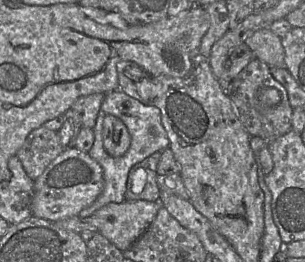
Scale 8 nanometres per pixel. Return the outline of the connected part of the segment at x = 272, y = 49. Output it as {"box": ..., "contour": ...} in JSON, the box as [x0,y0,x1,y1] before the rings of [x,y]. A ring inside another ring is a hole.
{"box":[245,28,285,67],"contour":[[[270,28],[256,31],[245,43],[253,56],[265,62],[269,67],[285,67],[285,50],[282,39]]]}

